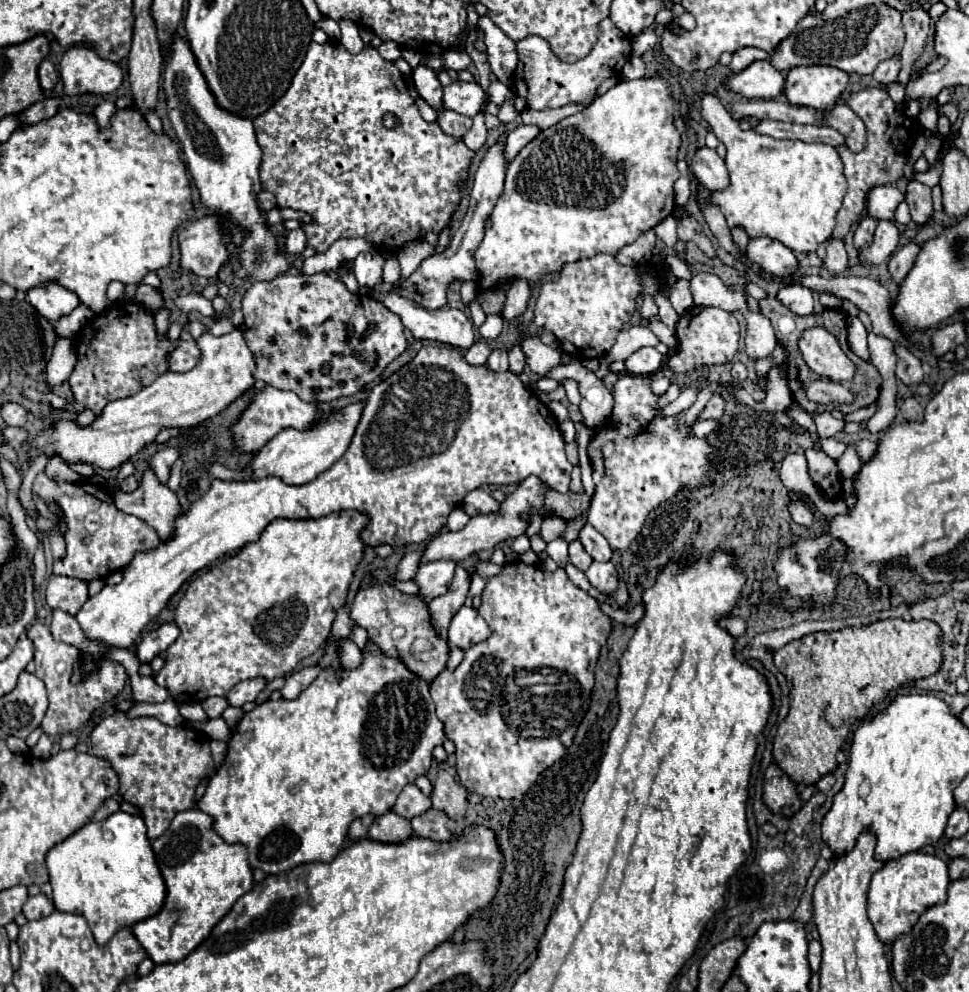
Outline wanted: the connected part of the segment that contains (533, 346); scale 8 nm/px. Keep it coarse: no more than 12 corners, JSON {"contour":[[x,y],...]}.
{"contour":[[537,336],[521,342],[527,366],[547,376],[561,364],[561,352]]}

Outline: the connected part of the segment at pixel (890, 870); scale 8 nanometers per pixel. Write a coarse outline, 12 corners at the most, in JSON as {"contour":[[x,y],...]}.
{"contour":[[909,852],[877,870],[867,914],[893,944],[947,898],[941,858]]}

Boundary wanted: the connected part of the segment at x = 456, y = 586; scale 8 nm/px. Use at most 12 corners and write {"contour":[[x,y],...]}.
{"contour":[[457,566],[447,594],[429,602],[433,626],[447,638],[449,622],[465,604],[469,574]]}

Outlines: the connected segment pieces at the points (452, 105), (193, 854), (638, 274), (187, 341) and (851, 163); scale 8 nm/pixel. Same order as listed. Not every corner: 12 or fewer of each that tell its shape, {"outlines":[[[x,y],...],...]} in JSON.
{"outlines":[[[451,82],[443,106],[473,118],[485,104],[477,82]],[[179,812],[153,846],[163,908],[133,926],[155,964],[209,936],[253,874],[213,818]],[[611,254],[571,262],[545,282],[535,324],[579,360],[601,358],[639,294],[661,322],[679,316],[663,266]],[[183,328],[169,354],[169,370],[189,372],[199,364],[197,340]],[[887,90],[849,98],[867,146],[839,146],[849,192],[833,236],[845,236],[869,188],[903,174],[921,124],[895,112]]]}

